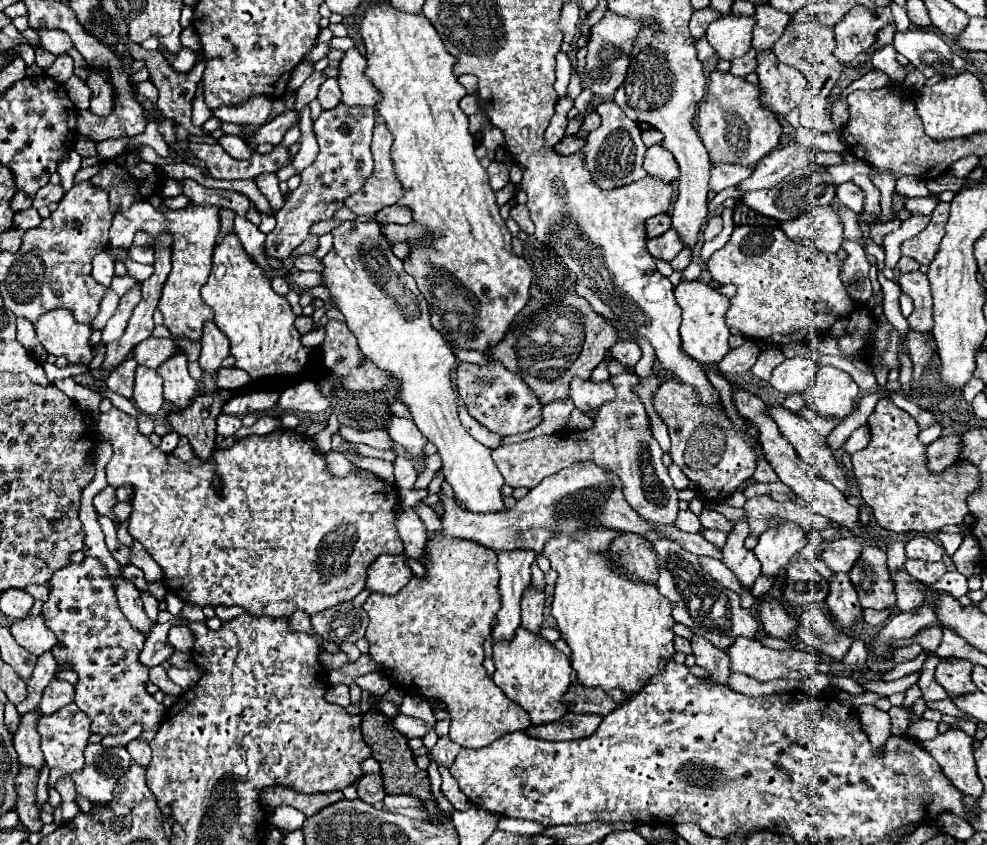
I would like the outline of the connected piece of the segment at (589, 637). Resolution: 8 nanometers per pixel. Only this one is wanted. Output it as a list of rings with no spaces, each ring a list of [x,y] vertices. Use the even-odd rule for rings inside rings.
[[[593,526],[577,530],[575,534],[555,534],[547,540],[541,554],[551,562],[551,568],[559,574],[555,582],[555,598],[553,598],[553,618],[557,620],[557,628],[561,638],[571,648],[571,666],[577,672],[577,680],[583,686],[601,686],[603,690],[619,688],[627,694],[637,694],[653,674],[665,668],[663,658],[671,660],[675,654],[671,626],[675,624],[671,616],[671,604],[657,592],[655,586],[645,584],[641,580],[629,580],[613,568],[609,558],[611,540],[615,540],[621,532],[605,526]]]

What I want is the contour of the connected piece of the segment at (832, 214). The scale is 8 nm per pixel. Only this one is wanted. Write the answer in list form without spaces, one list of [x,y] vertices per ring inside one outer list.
[[[833,204],[819,206],[797,220],[783,222],[783,232],[797,244],[811,244],[821,252],[837,252],[843,244],[843,224]]]

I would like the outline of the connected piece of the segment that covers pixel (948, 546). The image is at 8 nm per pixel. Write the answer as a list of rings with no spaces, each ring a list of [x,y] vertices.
[[[939,532],[937,534],[937,540],[939,544],[947,550],[949,556],[953,556],[957,552],[957,548],[961,546],[961,536],[959,534],[947,534],[947,532]]]

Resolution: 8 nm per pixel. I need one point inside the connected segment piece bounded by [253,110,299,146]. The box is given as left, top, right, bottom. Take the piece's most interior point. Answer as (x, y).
(273, 132)

